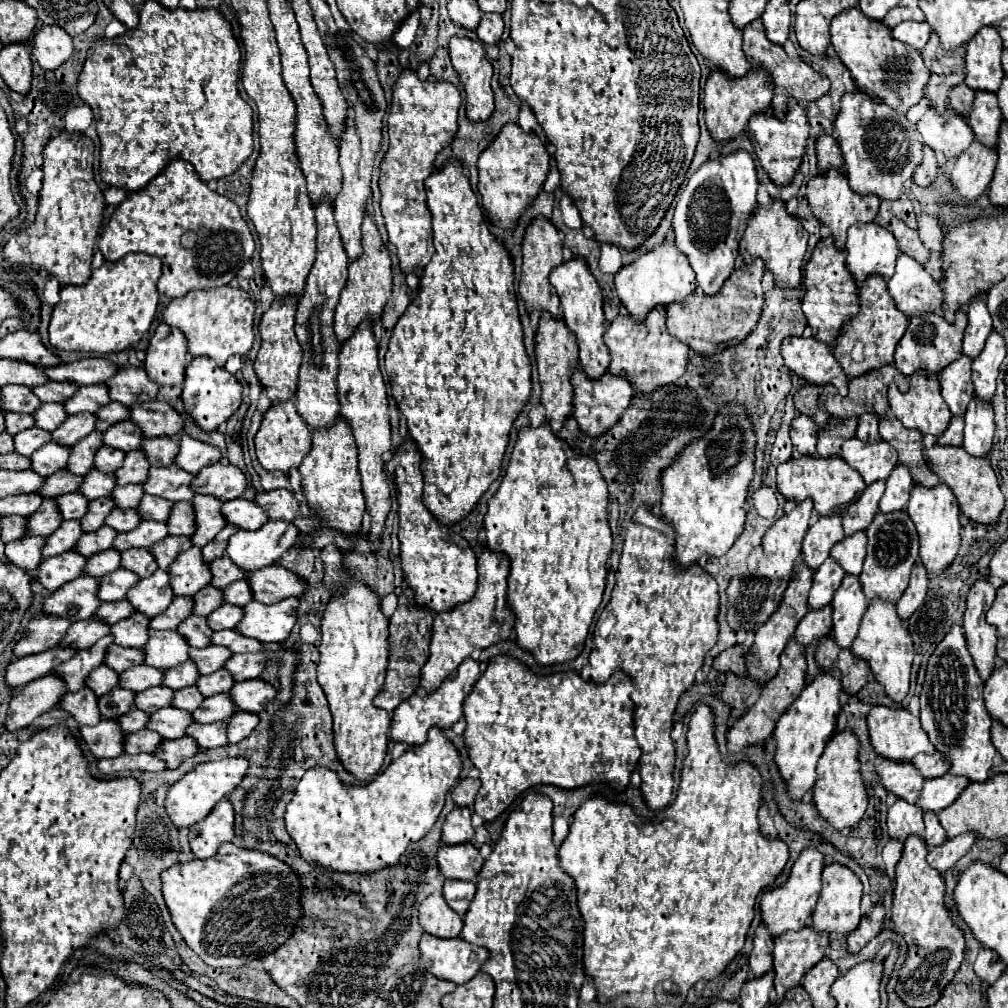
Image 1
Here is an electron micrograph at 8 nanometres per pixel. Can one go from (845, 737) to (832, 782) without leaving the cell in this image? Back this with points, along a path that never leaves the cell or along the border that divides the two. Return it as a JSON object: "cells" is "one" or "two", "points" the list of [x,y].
{"cells":"one","points":[[838,770],[836,784]]}

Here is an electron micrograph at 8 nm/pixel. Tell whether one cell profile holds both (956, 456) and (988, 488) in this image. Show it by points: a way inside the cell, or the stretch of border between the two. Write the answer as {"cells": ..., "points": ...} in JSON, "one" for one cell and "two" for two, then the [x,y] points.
{"cells":"one","points":[[964,458],[980,483],[988,487]]}

